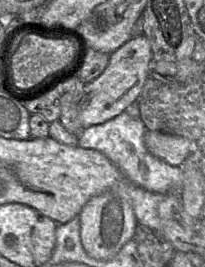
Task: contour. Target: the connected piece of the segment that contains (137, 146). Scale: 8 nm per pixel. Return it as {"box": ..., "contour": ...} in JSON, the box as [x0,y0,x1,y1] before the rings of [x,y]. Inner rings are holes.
{"box":[78,112,182,193],"contour":[[[122,112],[105,123],[83,128],[78,135],[78,146],[94,149],[105,155],[131,182],[154,193],[177,192],[182,187],[181,166],[171,166],[165,161],[153,156],[146,148],[144,136],[147,129],[140,117]]]}

